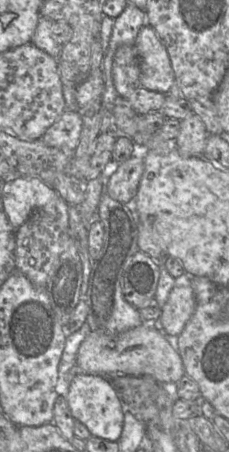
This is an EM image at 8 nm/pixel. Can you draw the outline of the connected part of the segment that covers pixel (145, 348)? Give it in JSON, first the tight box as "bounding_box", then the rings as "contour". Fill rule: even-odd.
{"bounding_box":[76,323,185,385],"contour":[[[149,323],[129,329],[116,336],[90,332],[79,347],[76,367],[83,374],[113,378],[118,375],[151,376],[162,385],[176,385],[185,375],[180,354],[175,348],[175,338],[168,338]]]}

